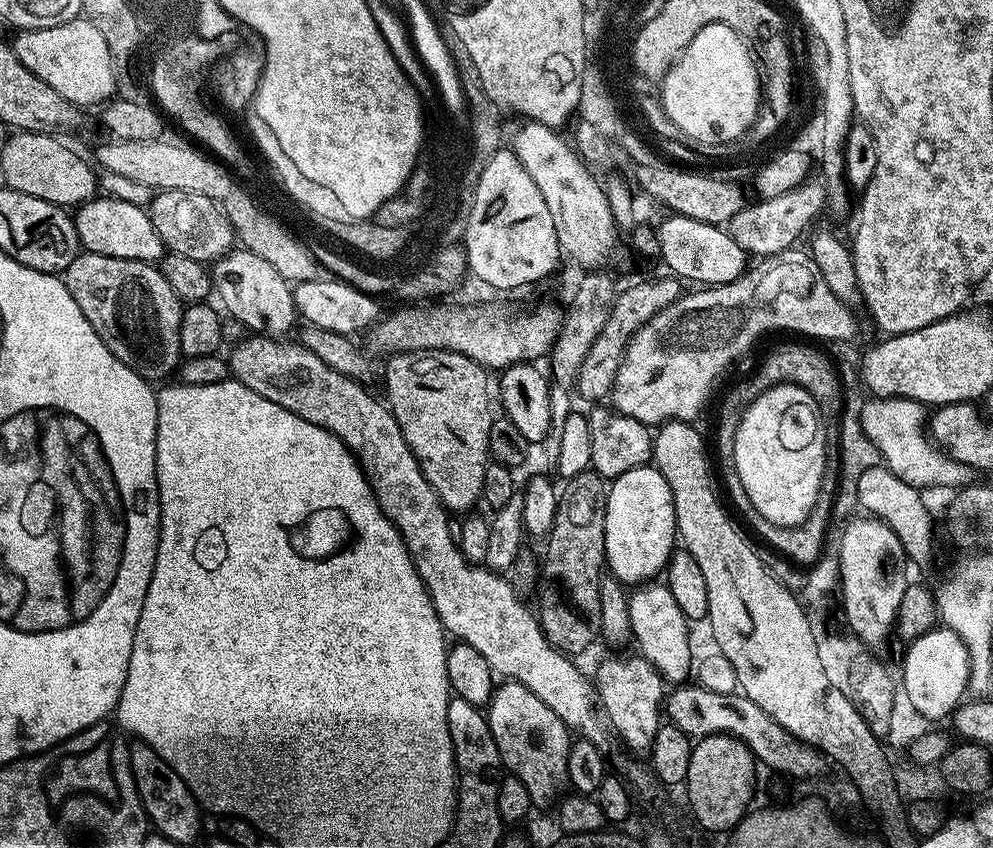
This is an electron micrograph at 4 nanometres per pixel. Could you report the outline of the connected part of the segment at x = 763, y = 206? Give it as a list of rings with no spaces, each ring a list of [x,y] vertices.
[[[808,182],[808,188],[800,184],[786,194],[778,194],[778,198],[760,200],[750,208],[741,207],[739,212],[732,215],[730,235],[738,242],[738,246],[742,246],[744,253],[752,255],[753,252],[756,258],[789,251],[795,245],[792,243],[803,234],[804,230],[813,227],[812,219],[825,211],[825,207],[820,205],[820,200],[827,204],[830,200],[830,196],[824,193],[824,188],[820,188],[820,184]]]

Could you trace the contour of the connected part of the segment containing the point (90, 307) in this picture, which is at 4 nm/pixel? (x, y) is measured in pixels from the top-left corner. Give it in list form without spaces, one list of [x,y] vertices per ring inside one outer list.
[[[81,251],[64,268],[62,279],[78,302],[78,310],[86,314],[86,322],[122,363],[149,382],[164,380],[179,369],[180,324],[185,309],[180,295],[155,263]]]

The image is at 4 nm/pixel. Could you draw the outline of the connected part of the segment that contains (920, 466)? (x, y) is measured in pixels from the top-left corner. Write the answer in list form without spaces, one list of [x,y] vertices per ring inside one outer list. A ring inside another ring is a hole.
[[[904,397],[870,398],[864,402],[861,410],[861,424],[866,436],[879,450],[885,467],[901,478],[902,482],[919,489],[934,485],[944,485],[955,490],[969,487],[975,481],[976,470],[936,448],[925,429],[923,432],[923,422],[925,425],[925,407],[916,400],[906,400]]]

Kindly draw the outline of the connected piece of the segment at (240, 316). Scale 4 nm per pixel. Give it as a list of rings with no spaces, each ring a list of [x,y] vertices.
[[[236,250],[215,261],[214,278],[224,304],[228,307],[227,315],[244,324],[253,333],[284,338],[298,321],[296,302],[289,282],[269,262],[258,258],[257,254]]]

